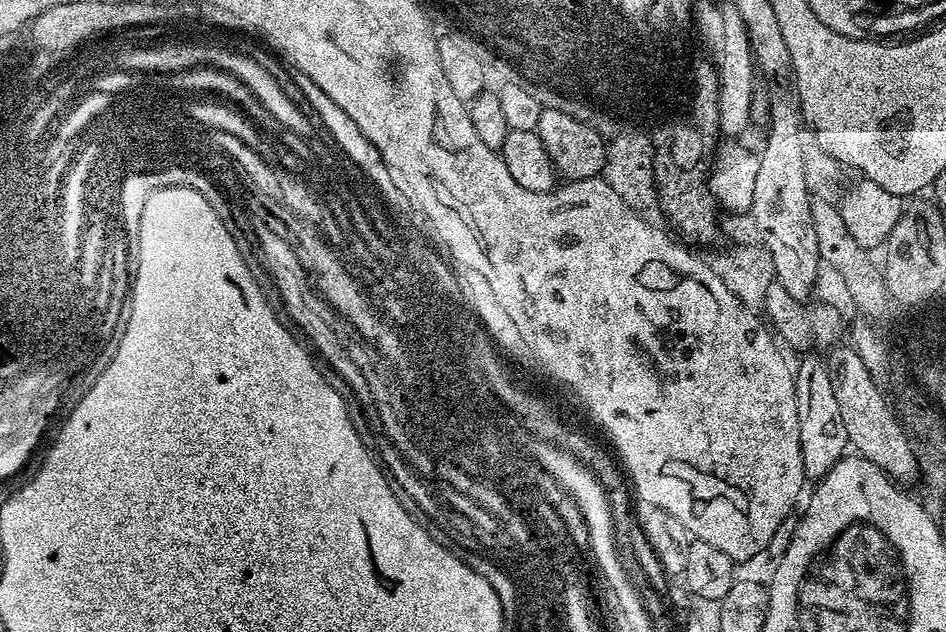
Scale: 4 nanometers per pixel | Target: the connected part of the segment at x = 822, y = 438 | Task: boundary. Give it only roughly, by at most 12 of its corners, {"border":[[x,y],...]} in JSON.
{"border":[[820,358],[795,365],[804,474],[845,455],[847,434]]}

